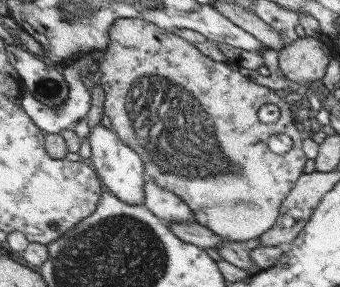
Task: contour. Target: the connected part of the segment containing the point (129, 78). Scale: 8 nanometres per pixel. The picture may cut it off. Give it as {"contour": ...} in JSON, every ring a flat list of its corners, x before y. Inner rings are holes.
{"contour":[[124,18,124,19,117,19,115,21,114,27,111,29,110,32,110,43,108,44,108,47,105,50,104,57,101,61,97,62,99,70,100,70,100,84,105,92,105,101,104,101,104,110,103,112,107,114,110,118,111,122,111,128,115,129,119,136,128,144,131,148,134,148,144,160,147,176,151,176,151,178,156,180,156,183,158,185,161,185,163,188,166,188,167,190,173,191,177,196,182,197,184,201,191,207,191,210,194,212,194,215,196,216,196,222,202,225,207,226,207,228,210,228,213,232,216,232,219,236,222,236,223,238,226,238,226,240,229,241,235,241,244,243,246,240,253,240,259,239,261,235,265,235,267,231,270,230,270,228,273,228,276,225,276,222,278,221,279,216,282,215,282,204,283,201,290,195,290,192,294,190,296,187,296,184,298,184,298,180,302,178,303,174,307,174,307,152,303,152,303,140,307,140,307,136,303,132,303,127,300,126,300,120,295,119,295,116,300,116,302,114,296,114,294,111,294,103,295,98,290,97,289,95,281,94,278,96,275,91,266,88,265,86,261,86,259,84,256,84,255,82,251,82,249,78,242,76,241,72,238,72,237,69,233,68,231,66,230,62,217,62,217,60,213,60,213,58,210,58,209,56,205,56,195,44,188,42,185,40,185,38,181,38,181,36,177,36,177,34,173,34,173,32,165,30,164,28,161,28,158,24,155,24,154,22,143,20,142,18],[265,104,277,104,279,108,281,108,281,118,279,118,279,122,275,122,275,124,263,124,261,120,259,120,259,110,265,106],[287,133,291,138,294,140,293,150,290,150,287,152,287,154,275,154,275,152,271,152,271,149,269,148,268,142,270,141,271,136,275,136,276,134,285,134]]}

